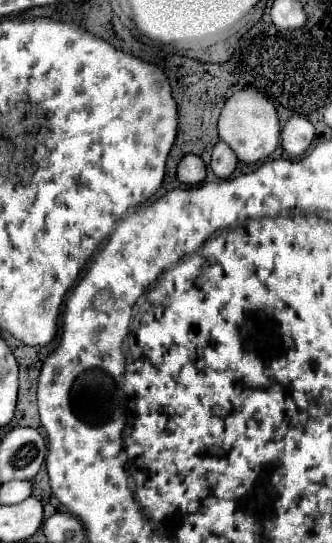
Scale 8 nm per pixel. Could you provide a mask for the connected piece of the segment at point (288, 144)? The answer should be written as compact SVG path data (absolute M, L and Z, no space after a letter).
M290 117L282 127L282 147L290 157L306 153L314 139L314 125L306 117Z

